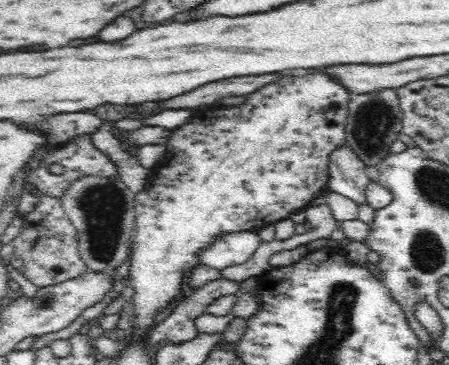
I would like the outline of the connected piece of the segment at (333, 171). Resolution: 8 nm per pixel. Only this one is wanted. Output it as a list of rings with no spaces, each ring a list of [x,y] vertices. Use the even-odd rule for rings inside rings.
[[[348,144],[334,146],[327,157],[327,187],[354,200],[367,203],[363,194],[364,184],[370,180],[365,172],[365,163]]]

